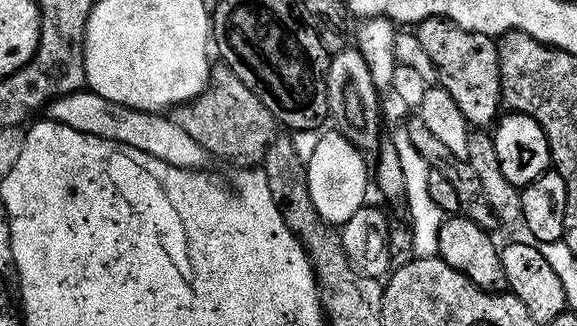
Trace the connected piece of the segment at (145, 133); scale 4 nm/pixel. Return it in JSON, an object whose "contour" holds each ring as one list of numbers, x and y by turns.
{"contour":[[90,90,59,96,47,105,45,116,46,119,69,126,73,130,81,130,81,134,93,134,114,144,124,144,133,150,153,154,153,158,161,158,178,168,199,170,209,160,207,151,197,146,197,142,193,142,193,138,189,138,189,134,185,134,185,130,181,130,181,126,177,126,177,122,170,115,121,106]]}

